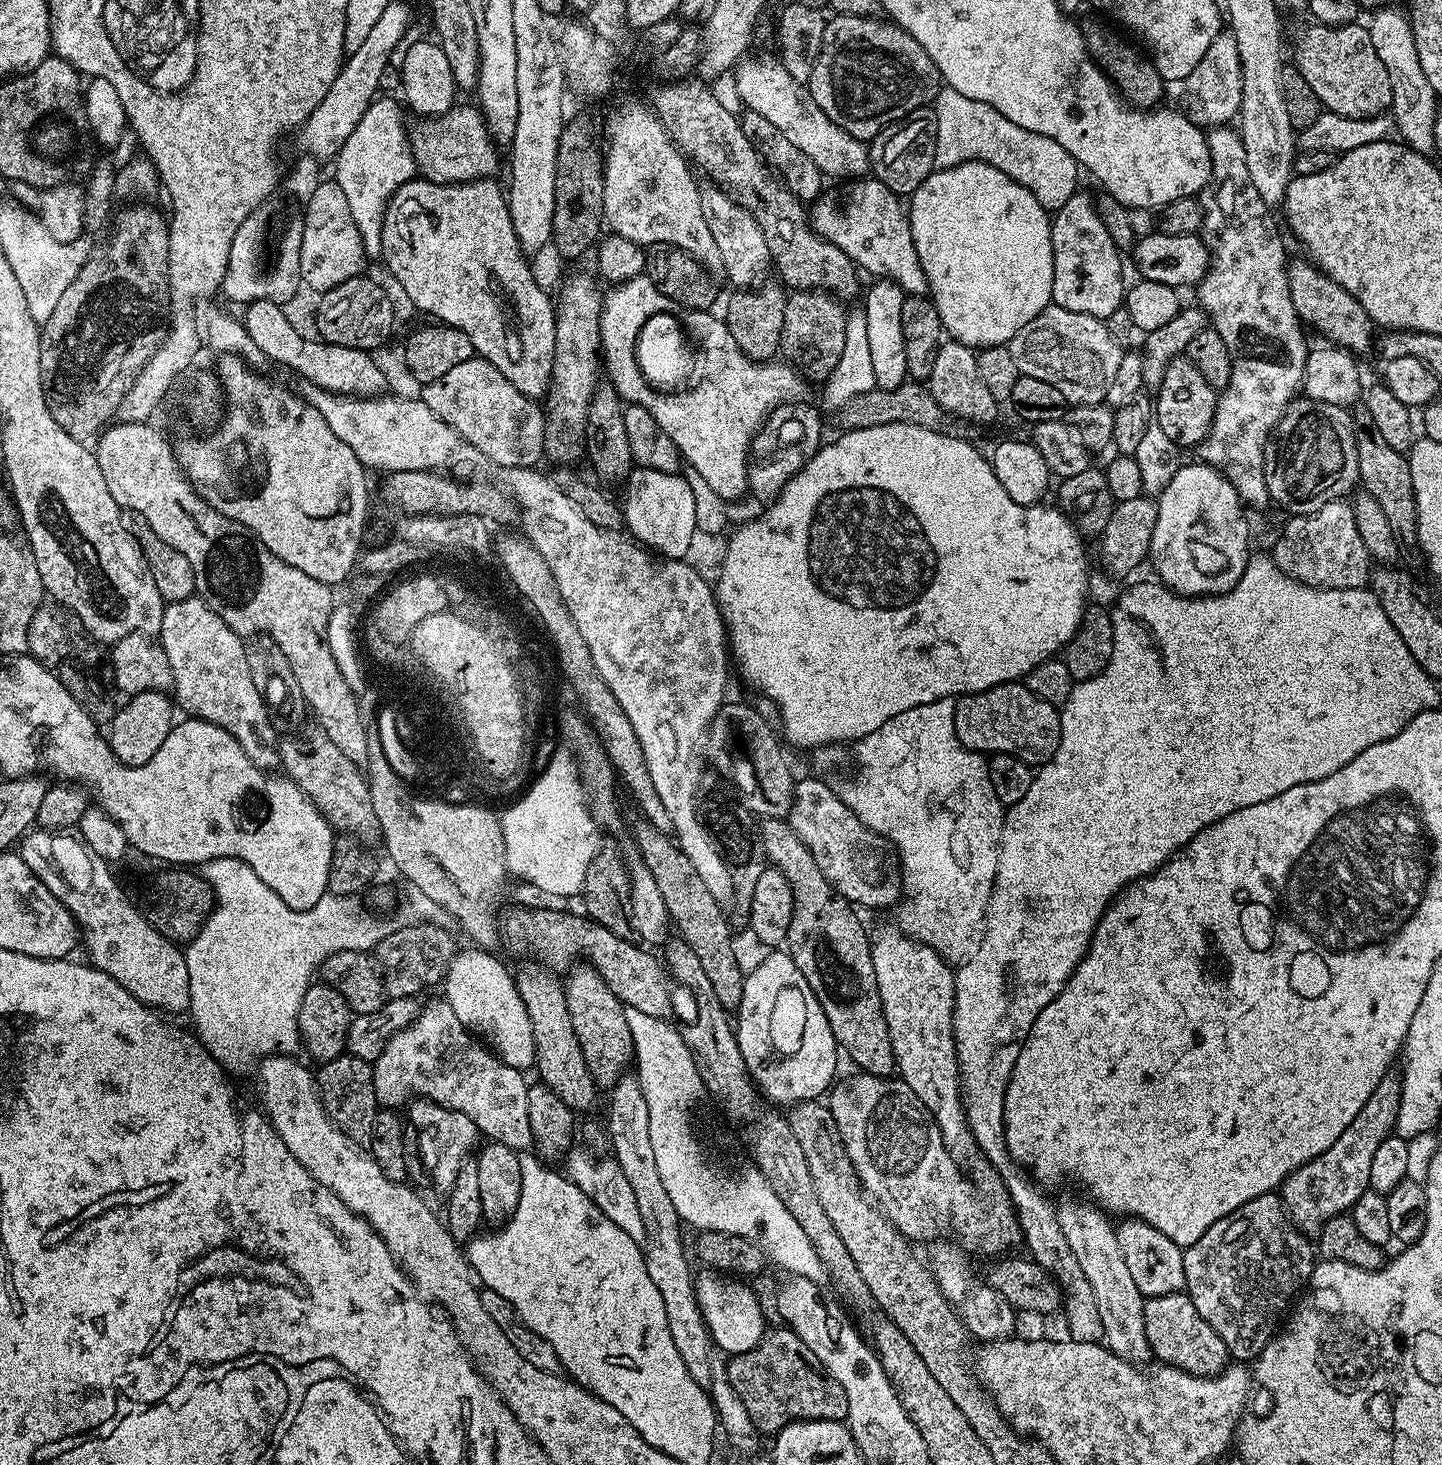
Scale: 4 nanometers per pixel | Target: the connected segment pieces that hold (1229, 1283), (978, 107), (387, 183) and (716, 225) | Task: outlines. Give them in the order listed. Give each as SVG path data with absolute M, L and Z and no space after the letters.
M1267 1192L1258 1198L1250 1198L1246 1206L1238 1206L1238 1210L1214 1222L1214 1226L1210 1226L1210 1230L1206 1230L1206 1234L1202 1234L1198 1242L1184 1248L1184 1287L1188 1297L1194 1302L1194 1310L1198 1310L1198 1314L1202 1314L1202 1318L1206 1318L1210 1326L1214 1326L1218 1338L1226 1342L1226 1350L1233 1361L1252 1362L1259 1357L1260 1351L1277 1331L1276 1323L1279 1322L1280 1315L1282 1320L1298 1293L1312 1277L1314 1244L1308 1240L1311 1239L1294 1230L1284 1211L1284 1201L1279 1195Z
M944 86L936 95L934 111L938 130L934 142L934 162L936 168L953 168L968 160L980 160L983 164L994 166L994 170L1002 170L1018 186L1030 190L1034 198L1050 214L1055 214L1078 190L1076 184L1082 177L1082 169L1075 158L1066 154L1054 138L1046 138L1046 134L1034 134L1034 130L1025 130L1022 126L1010 122L994 106L986 102L974 102L966 98L966 94L958 94L958 90Z
M383 96L372 101L366 114L362 114L362 122L354 126L350 138L346 138L342 150L334 158L335 182L342 186L342 194L346 194L350 218L354 218L354 226L358 226L362 246L369 258L382 253L382 222L389 198L418 172L412 156L410 132L407 127L404 129L404 116L400 113L401 101Z
M701 187L702 210L706 214L706 226L710 226L710 234L714 234L714 242L722 253L723 275L736 290L747 290L759 285L770 272L770 257L766 238L762 238L762 226L754 222L754 218L748 211L732 198L723 187Z

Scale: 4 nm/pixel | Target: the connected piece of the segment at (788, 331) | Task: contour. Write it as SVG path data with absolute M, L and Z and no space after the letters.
M815 288L796 290L784 301L780 352L797 372L824 382L838 365L845 345L847 315L843 304L830 292Z

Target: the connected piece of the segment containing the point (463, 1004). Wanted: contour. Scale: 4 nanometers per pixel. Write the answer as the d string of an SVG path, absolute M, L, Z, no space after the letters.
M468 946L468 949L457 951L456 957L450 962L448 972L442 981L443 999L448 1001L450 1010L458 1017L458 1022L466 1026L469 1032L482 1038L485 1045L490 1046L491 1051L495 1052L500 1060L506 1066L528 1070L536 1063L536 1047L534 1046L534 1026L526 1014L526 1006L516 989L516 977L508 968L499 960L498 957L492 956L491 951Z

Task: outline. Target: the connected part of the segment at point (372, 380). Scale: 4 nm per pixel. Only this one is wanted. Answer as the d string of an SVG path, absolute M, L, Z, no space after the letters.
M255 300L243 309L242 323L244 329L254 338L258 350L276 364L285 364L298 372L303 381L316 384L326 392L337 392L340 396L379 396L385 391L384 372L371 360L363 348L334 346L325 340L313 338L307 340L294 325L281 305L266 300Z

